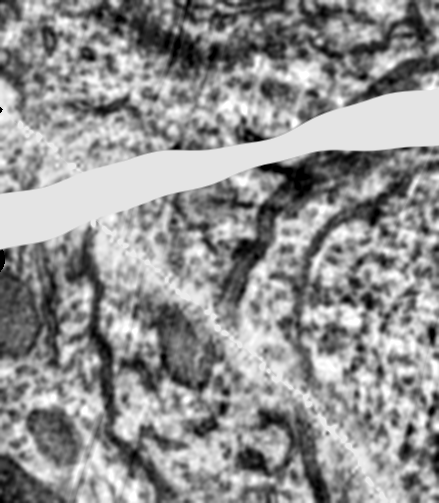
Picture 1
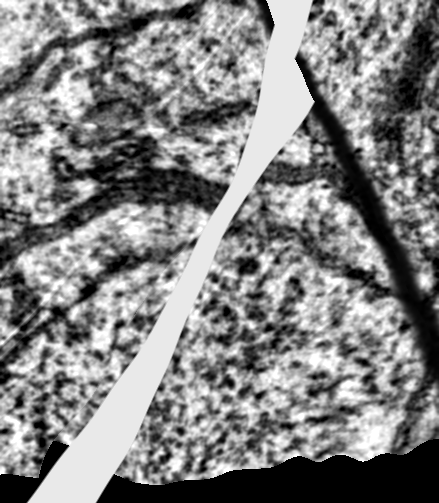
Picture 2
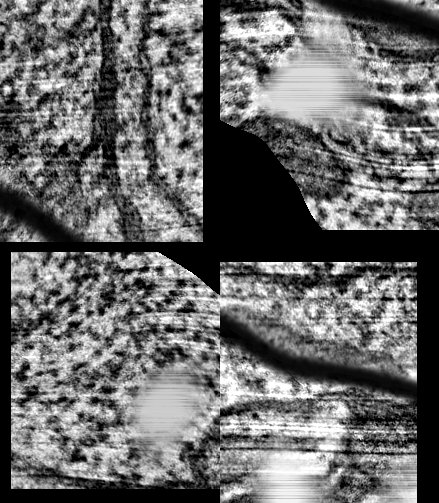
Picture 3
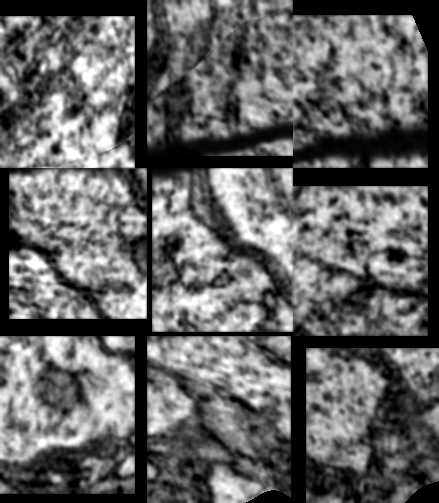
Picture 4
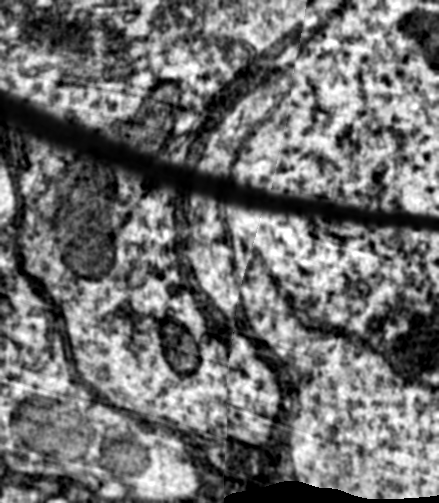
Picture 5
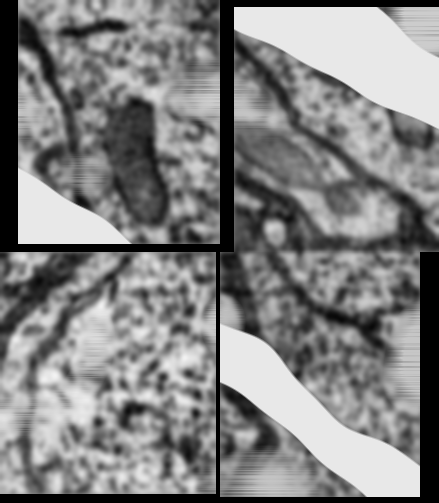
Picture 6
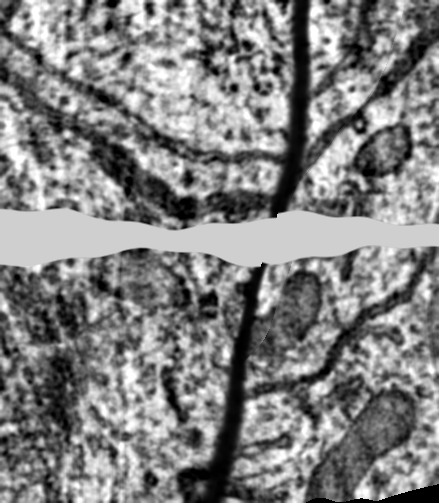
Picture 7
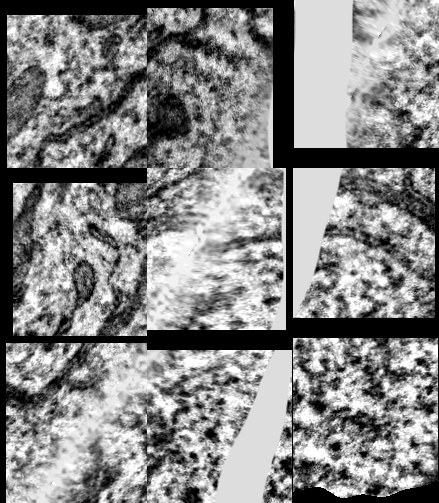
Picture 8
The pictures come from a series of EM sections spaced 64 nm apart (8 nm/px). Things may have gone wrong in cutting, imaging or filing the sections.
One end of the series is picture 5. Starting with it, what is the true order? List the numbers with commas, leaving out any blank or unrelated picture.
5, 7, 6, 3, 8, 1, 4, 2

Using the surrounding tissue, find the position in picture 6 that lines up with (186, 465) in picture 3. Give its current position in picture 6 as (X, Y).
(370, 306)

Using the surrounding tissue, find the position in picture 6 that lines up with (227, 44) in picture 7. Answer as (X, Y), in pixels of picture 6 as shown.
(139, 400)

